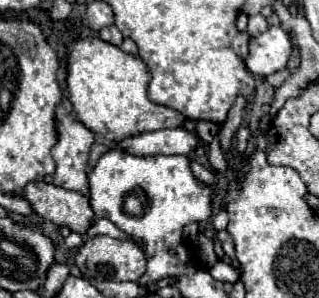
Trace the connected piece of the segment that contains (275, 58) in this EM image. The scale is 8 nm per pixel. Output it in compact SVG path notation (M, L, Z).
M271 27L249 41L249 55L245 65L253 75L269 77L287 67L291 51L293 41L289 33L281 27Z

